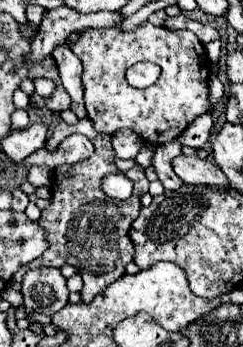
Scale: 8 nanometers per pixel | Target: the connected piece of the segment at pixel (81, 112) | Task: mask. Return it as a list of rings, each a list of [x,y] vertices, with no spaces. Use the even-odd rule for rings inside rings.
[[[65,42],[59,44],[51,52],[51,56],[57,62],[59,72],[61,72],[61,82],[71,96],[71,110],[77,114],[78,119],[87,117],[85,102],[83,102],[83,84],[81,84],[83,66],[79,64],[79,58],[73,56],[73,52],[69,50],[69,46]]]

